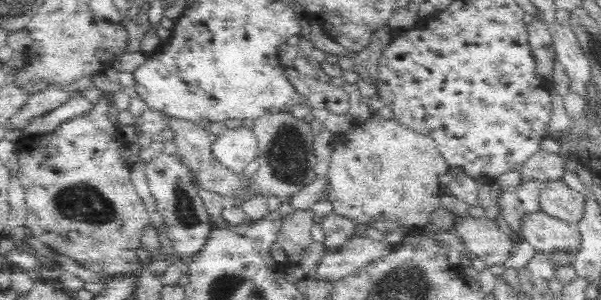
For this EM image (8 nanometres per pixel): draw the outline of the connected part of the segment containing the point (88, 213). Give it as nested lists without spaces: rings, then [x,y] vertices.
[[[102,96],[92,103],[86,114],[80,114],[62,122],[53,132],[28,138],[18,142],[17,176],[25,191],[26,224],[33,237],[44,242],[56,254],[64,254],[76,260],[86,270],[98,272],[102,276],[123,275],[125,272],[141,270],[142,264],[136,256],[141,248],[140,238],[148,226],[150,215],[146,204],[138,196],[130,179],[130,168],[134,163],[125,160],[123,150],[129,147],[131,140],[124,139],[116,127],[118,123],[110,118],[111,98]]]

